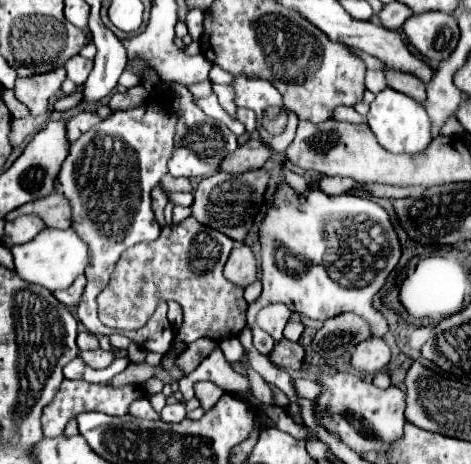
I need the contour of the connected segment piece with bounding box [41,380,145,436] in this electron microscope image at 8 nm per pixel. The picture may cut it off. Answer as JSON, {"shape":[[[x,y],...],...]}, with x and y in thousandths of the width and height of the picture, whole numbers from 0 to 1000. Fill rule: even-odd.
{"shape":[[[134,819],[125,845],[117,849],[117,858],[100,871],[100,879],[91,879],[91,897],[87,897],[87,918],[96,927],[96,940],[130,940],[138,927],[138,914],[168,897],[172,888],[189,888],[189,884],[206,884],[206,888],[223,888],[223,892],[240,892],[240,897],[261,897],[270,892],[270,879],[282,862],[308,853],[299,832],[257,832],[257,836],[236,836],[223,828],[193,828],[180,819]]]}

